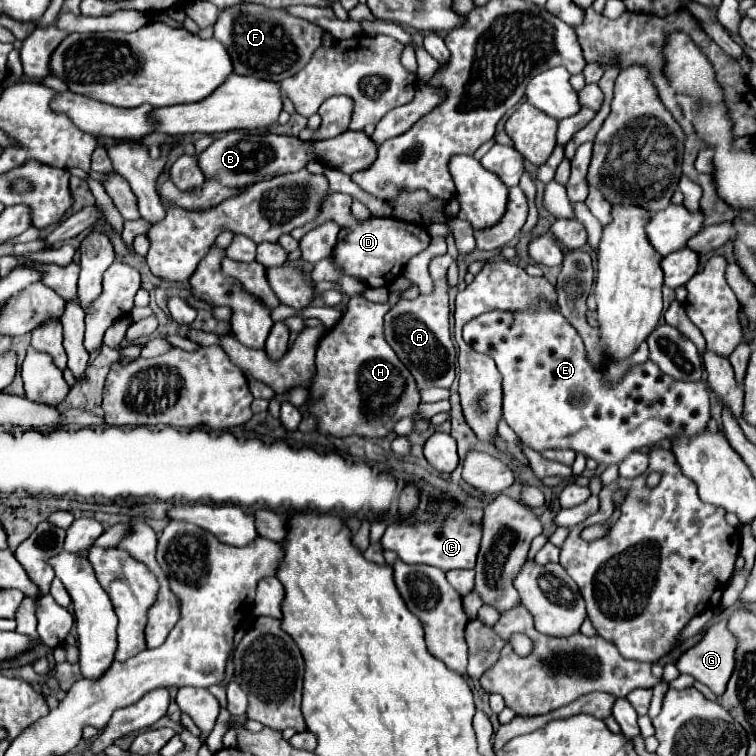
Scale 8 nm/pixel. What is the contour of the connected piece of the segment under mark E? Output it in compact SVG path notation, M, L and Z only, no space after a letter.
M540 298L536 308L526 308L526 310L518 310L518 312L492 310L492 312L486 312L486 314L470 320L464 326L464 340L476 352L482 352L482 354L488 354L488 356L494 358L494 362L496 362L496 366L498 366L498 370L500 370L500 374L504 378L504 382L502 382L502 388L504 388L504 420L518 434L520 442L524 446L536 450L536 452L542 452L542 450L548 450L548 448L554 448L554 450L574 450L574 452L584 454L586 458L596 460L598 464L610 466L610 464L620 464L628 454L638 452L640 448L654 448L654 446L658 446L664 440L678 438L680 434L684 434L684 436L696 436L696 434L700 434L700 432L704 432L708 428L708 422L710 422L710 400L708 400L708 386L702 380L696 380L696 384L682 382L682 380L672 380L672 376L660 372L660 368L656 368L656 364L652 364L652 360L648 360L644 364L632 366L626 374L622 374L622 378L616 384L608 384L608 380L604 378L604 372L594 368L594 364L588 360L586 348L584 348L584 342L582 342L580 334L574 330L574 326L568 324L568 320L560 314L560 310L554 308L544 298Z

